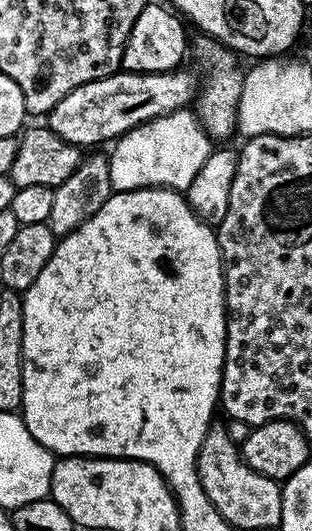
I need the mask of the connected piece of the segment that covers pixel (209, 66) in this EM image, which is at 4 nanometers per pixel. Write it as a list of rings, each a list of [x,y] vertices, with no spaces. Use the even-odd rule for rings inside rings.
[[[196,35],[193,40],[193,56],[199,59],[199,68],[203,71],[203,80],[198,81],[197,95],[193,100],[193,111],[199,118],[199,125],[205,129],[208,136],[215,142],[227,142],[237,132],[239,119],[237,110],[241,102],[241,86],[245,75],[244,69],[239,69],[236,53],[227,45],[213,36]]]

